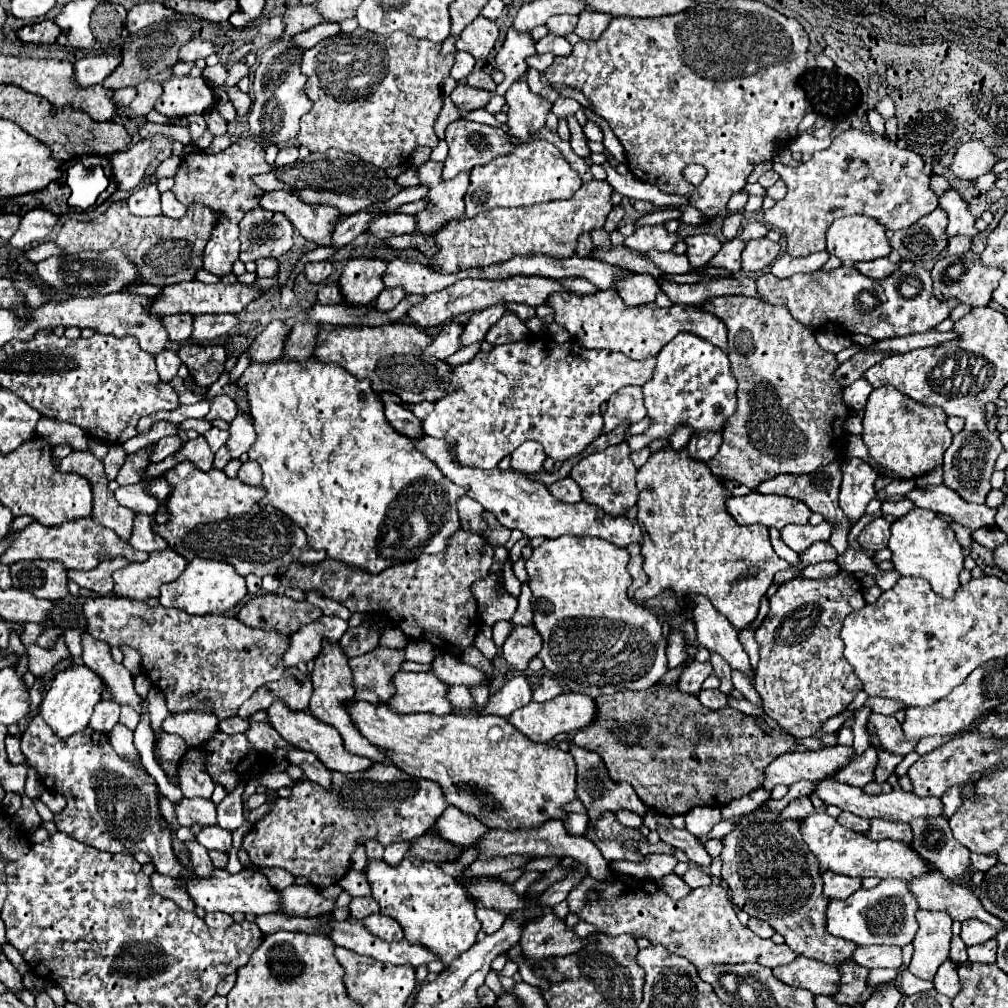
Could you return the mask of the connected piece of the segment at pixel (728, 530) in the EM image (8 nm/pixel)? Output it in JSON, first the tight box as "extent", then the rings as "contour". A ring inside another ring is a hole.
{"extent":[635,448,791,668],"contour":[[[669,448],[651,454],[637,470],[637,490],[637,522],[643,528],[643,570],[649,582],[635,592],[635,602],[657,598],[663,590],[675,594],[679,608],[675,612],[663,612],[663,616],[671,622],[667,638],[669,668],[677,668],[687,660],[687,638],[681,634],[681,628],[687,622],[687,606],[695,596],[705,594],[727,616],[731,626],[743,630],[757,618],[759,600],[773,584],[773,576],[791,568],[791,564],[775,554],[765,526],[741,526],[729,516],[725,500],[731,494],[723,488],[721,478],[711,474],[705,462],[691,460],[685,450],[675,452]],[[747,570],[757,572],[747,574]]]}

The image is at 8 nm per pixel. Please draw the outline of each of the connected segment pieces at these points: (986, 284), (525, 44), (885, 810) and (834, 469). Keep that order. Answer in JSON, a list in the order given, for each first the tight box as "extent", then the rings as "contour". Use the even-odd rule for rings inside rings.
[{"extent":[931,254,1003,308],"contour":[[[965,254],[963,258],[941,258],[931,270],[933,278],[933,296],[939,300],[955,298],[961,304],[967,304],[971,308],[977,306],[989,306],[993,290],[999,286],[1003,272],[999,268],[985,268],[981,266],[979,258],[975,254]],[[953,264],[963,264],[963,274],[957,280],[951,280],[947,276],[947,268]]]},{"extent":[497,28,535,94],"contour":[[[509,28],[507,38],[503,48],[497,52],[497,70],[501,70],[505,74],[505,80],[497,86],[497,94],[505,94],[507,86],[511,86],[513,82],[521,80],[527,74],[527,58],[535,54],[535,44],[531,40],[529,34],[523,32],[515,32],[513,28]]]},{"extent":[815,778,943,824],"contour":[[[825,778],[819,780],[815,790],[815,796],[819,796],[825,804],[835,804],[841,810],[853,812],[861,818],[881,818],[881,820],[891,820],[891,822],[903,822],[909,824],[915,818],[937,818],[943,816],[943,802],[941,798],[935,796],[927,796],[927,798],[919,798],[913,792],[905,792],[905,790],[893,790],[889,794],[877,794],[877,796],[869,796],[863,792],[863,788],[855,788],[855,786],[847,786],[835,778]]]},{"extent":[757,460,849,556],"contour":[[[835,460],[823,468],[819,468],[815,474],[781,474],[781,476],[775,476],[767,482],[763,482],[757,492],[761,494],[779,494],[779,496],[789,496],[789,498],[795,498],[795,500],[801,500],[801,502],[807,502],[807,506],[813,510],[813,512],[819,512],[825,516],[827,522],[833,522],[837,524],[835,528],[835,534],[831,534],[829,538],[829,544],[837,550],[839,556],[845,554],[847,550],[847,534],[849,534],[849,522],[843,514],[843,510],[839,508],[839,488],[841,488],[841,460]]]}]

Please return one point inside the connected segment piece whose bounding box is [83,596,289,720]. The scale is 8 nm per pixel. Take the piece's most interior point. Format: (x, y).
(189, 658)

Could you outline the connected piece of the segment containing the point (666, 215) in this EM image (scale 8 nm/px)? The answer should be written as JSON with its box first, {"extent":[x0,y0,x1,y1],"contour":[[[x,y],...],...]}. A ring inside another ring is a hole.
{"extent":[635,210,681,228],"contour":[[[657,210],[653,214],[647,214],[647,216],[641,216],[637,222],[635,222],[635,228],[641,228],[645,224],[663,224],[665,220],[680,220],[681,212],[678,210],[671,210],[671,212],[665,212],[665,210]]]}

